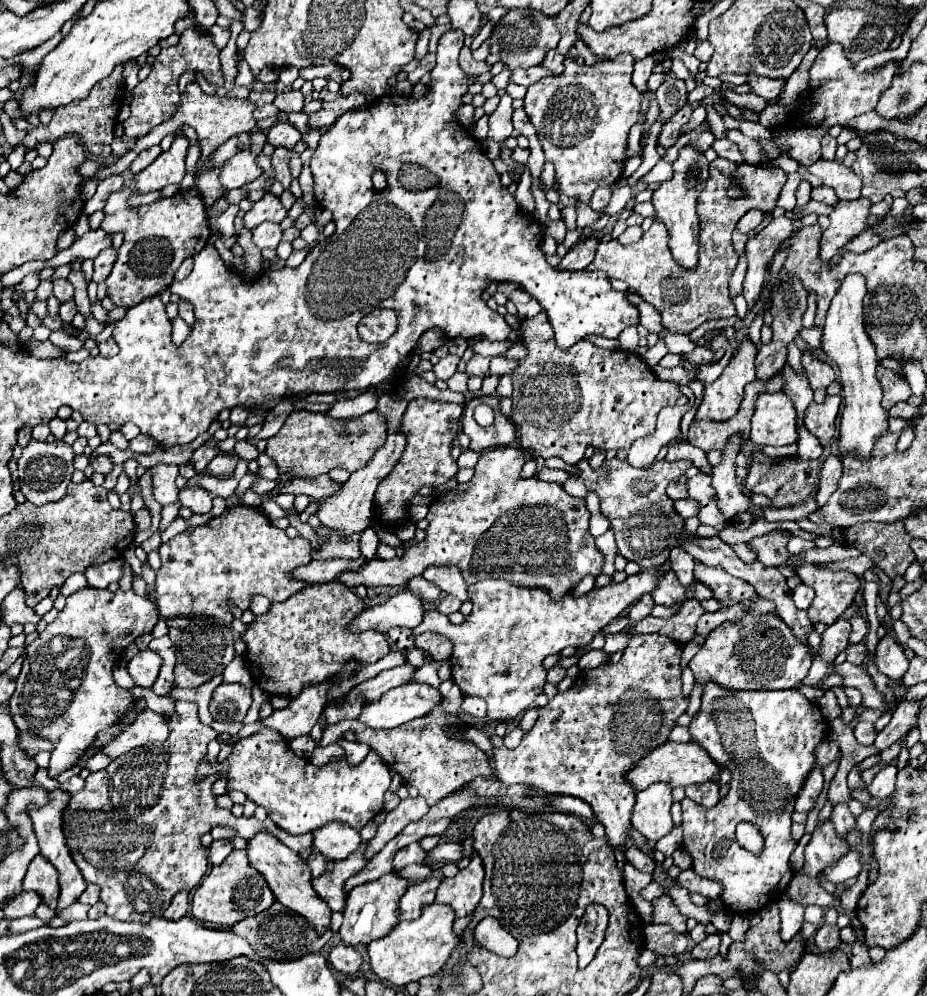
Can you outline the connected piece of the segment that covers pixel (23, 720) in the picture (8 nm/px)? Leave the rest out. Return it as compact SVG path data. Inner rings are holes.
M86 587L78 593L72 593L66 599L64 611L58 613L54 623L46 625L46 629L26 647L26 657L22 663L22 673L16 681L16 691L10 697L10 715L18 727L18 731L38 731L36 735L50 739L54 743L52 759L50 759L50 777L58 777L64 773L74 759L94 741L96 733L110 727L128 707L134 703L130 691L114 685L112 665L120 659L120 653L133 643L137 637L151 633L158 623L160 615L154 611L154 603L146 597L136 595L134 591L108 591Z

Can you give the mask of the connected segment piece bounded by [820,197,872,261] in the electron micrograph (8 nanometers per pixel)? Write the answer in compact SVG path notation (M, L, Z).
M860 197L856 201L838 201L830 213L830 227L822 235L820 259L830 261L838 249L842 249L850 239L860 235L868 227L870 199Z

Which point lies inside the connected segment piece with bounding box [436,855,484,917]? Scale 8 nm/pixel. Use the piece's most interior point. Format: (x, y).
(463, 892)

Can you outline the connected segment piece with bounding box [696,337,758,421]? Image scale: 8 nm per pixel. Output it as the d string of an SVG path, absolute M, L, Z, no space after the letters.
M744 337L724 373L714 383L704 387L704 399L700 403L696 419L708 417L714 421L726 421L736 415L744 397L744 387L756 379L756 351L758 347L748 337Z

